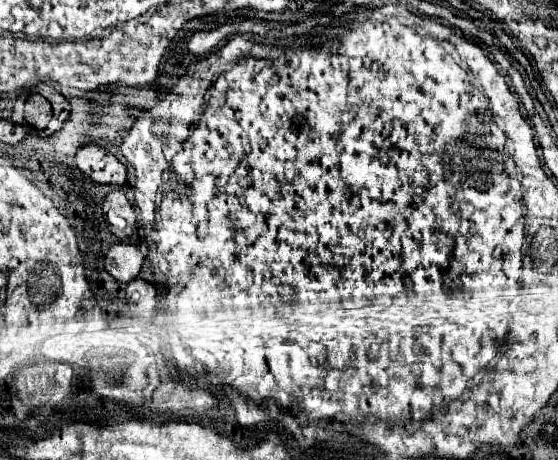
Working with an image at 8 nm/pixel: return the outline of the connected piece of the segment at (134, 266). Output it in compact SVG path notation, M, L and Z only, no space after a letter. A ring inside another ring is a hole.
M119 242L105 256L105 268L117 282L131 282L141 272L143 254L135 244Z

